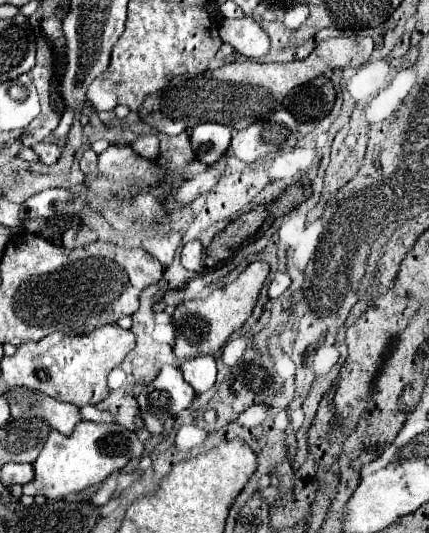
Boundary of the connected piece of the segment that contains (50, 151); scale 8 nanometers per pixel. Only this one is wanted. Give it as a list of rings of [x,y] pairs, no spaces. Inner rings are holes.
[[[37,143],[37,145],[33,145],[33,149],[37,151],[37,155],[41,157],[41,161],[45,165],[53,165],[61,155],[59,145],[55,145],[55,143]]]

